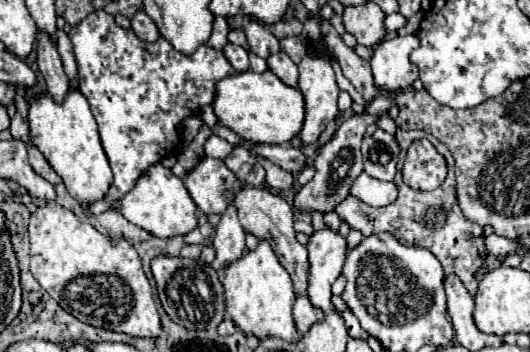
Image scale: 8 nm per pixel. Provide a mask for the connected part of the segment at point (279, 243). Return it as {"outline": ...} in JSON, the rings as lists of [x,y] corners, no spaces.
{"outline":[[[242,189],[236,199],[234,205],[238,207],[240,213],[240,223],[246,229],[246,233],[256,235],[258,239],[268,239],[274,243],[274,251],[278,255],[278,261],[282,263],[282,267],[288,271],[288,275],[292,277],[294,283],[294,291],[298,295],[306,295],[306,277],[308,277],[308,261],[306,261],[306,249],[304,245],[300,245],[296,241],[296,231],[294,231],[294,215],[292,215],[292,207],[280,197],[274,195],[268,189]]]}

